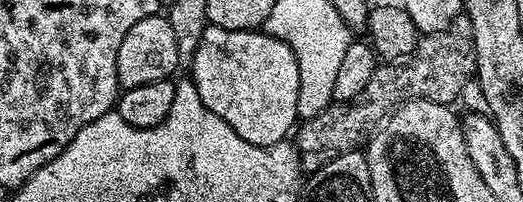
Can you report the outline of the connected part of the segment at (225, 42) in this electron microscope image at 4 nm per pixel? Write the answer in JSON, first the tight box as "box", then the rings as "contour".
{"box":[188,25,300,145],"contour":[[[207,25],[188,71],[194,80],[196,93],[200,93],[200,101],[204,101],[216,117],[224,117],[224,121],[228,121],[228,125],[232,125],[232,129],[252,145],[276,145],[289,136],[286,134],[290,130],[290,134],[295,130],[299,122],[300,65],[288,44],[266,34],[265,30],[233,31]]]}

